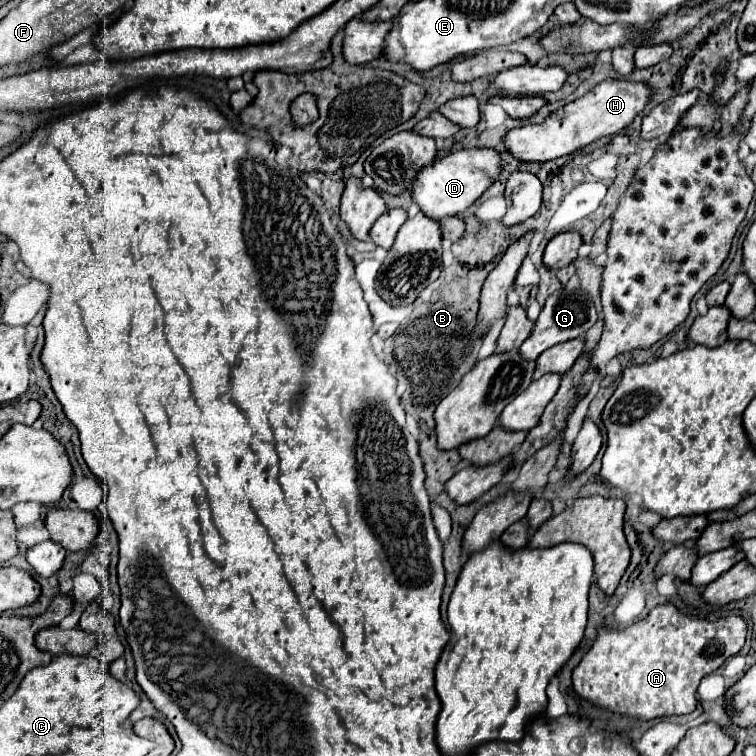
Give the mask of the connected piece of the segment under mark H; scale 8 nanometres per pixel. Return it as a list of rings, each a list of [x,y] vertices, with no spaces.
[[[608,79],[596,85],[584,97],[560,107],[550,113],[540,125],[526,125],[506,133],[506,149],[522,161],[550,161],[570,155],[606,135],[614,135],[634,121],[634,117],[644,109],[650,97],[650,87],[644,83],[630,83],[620,79]]]

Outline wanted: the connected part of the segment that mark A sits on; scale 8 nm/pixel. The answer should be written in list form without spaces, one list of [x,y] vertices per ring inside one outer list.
[[[674,605],[654,607],[642,621],[620,629],[598,629],[592,649],[582,657],[572,673],[574,691],[584,701],[638,721],[648,721],[664,715],[686,715],[696,709],[696,687],[702,677],[714,673],[728,657],[736,655],[746,641],[746,621],[738,615],[722,617],[718,621],[702,621],[682,615]]]

